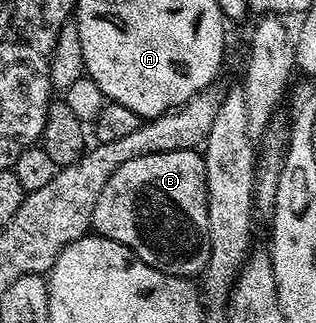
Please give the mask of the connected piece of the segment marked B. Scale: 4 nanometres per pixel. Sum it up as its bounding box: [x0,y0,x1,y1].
[96,150,209,279]

